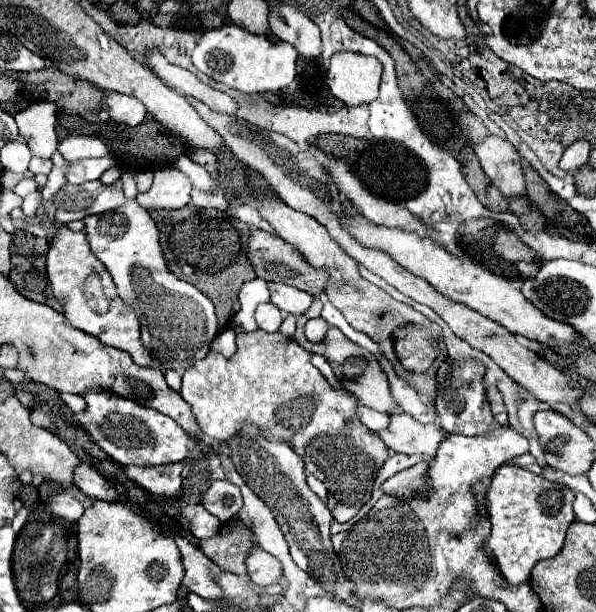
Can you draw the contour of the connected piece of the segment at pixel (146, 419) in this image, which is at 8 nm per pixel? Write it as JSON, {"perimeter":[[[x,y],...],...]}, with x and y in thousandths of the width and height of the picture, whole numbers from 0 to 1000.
{"perimeter":[[[149,636],[136,642],[146,665],[139,675],[122,678],[126,691],[139,698],[153,721],[163,724],[186,750],[203,760],[273,760],[273,757],[297,757],[314,747],[317,734],[317,711],[273,675],[260,668],[240,665],[220,652],[196,649],[176,636]]]}

